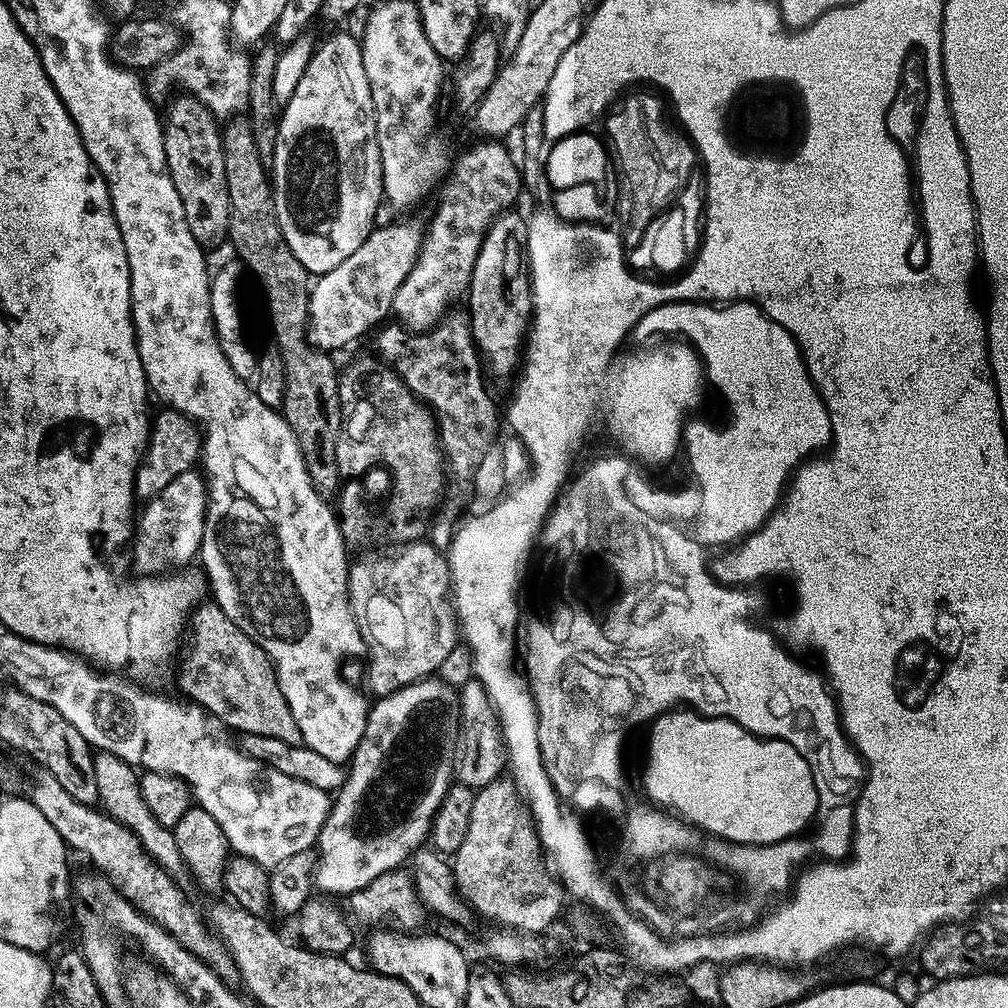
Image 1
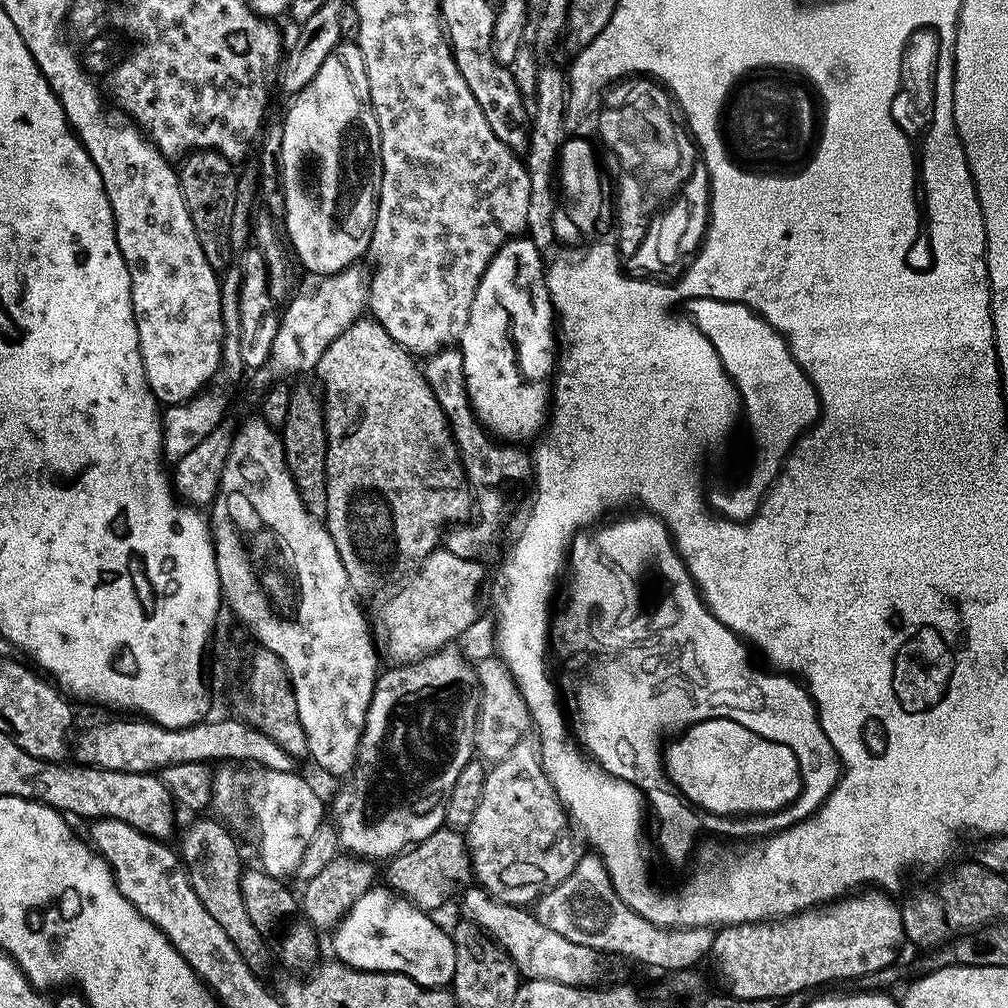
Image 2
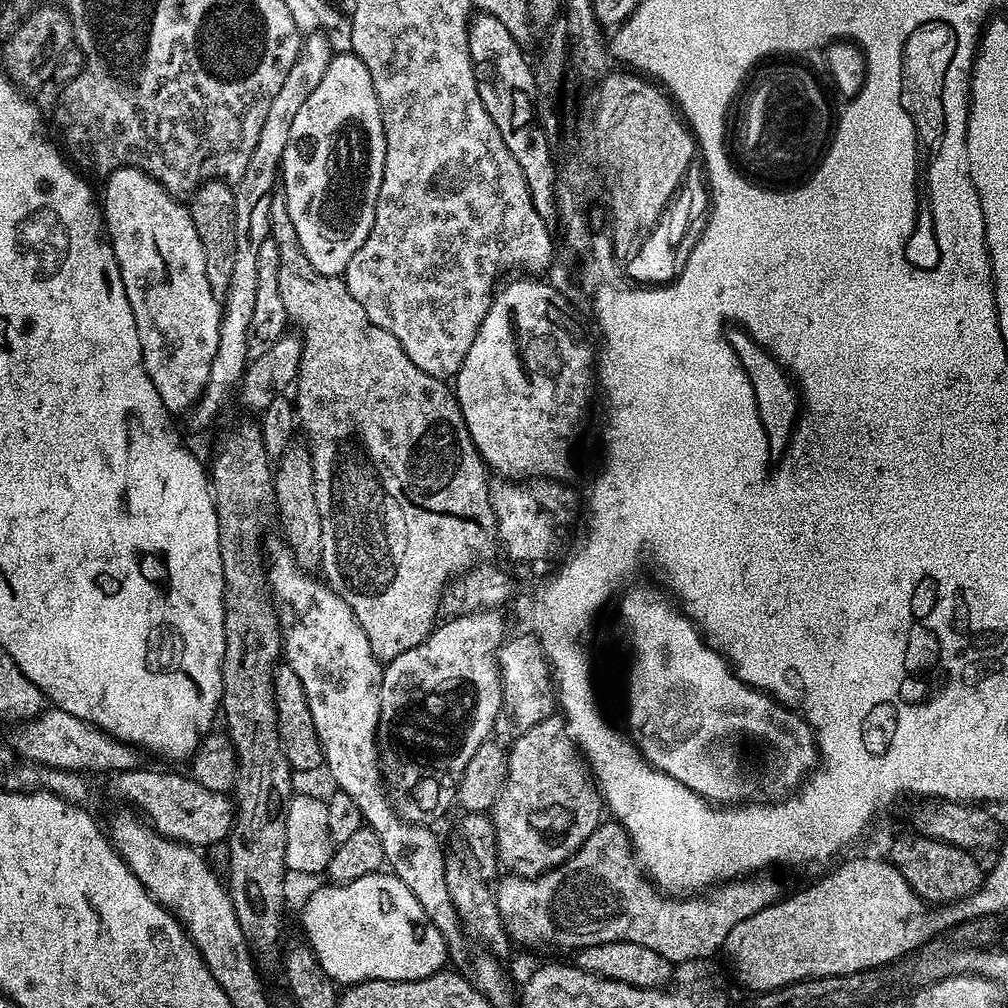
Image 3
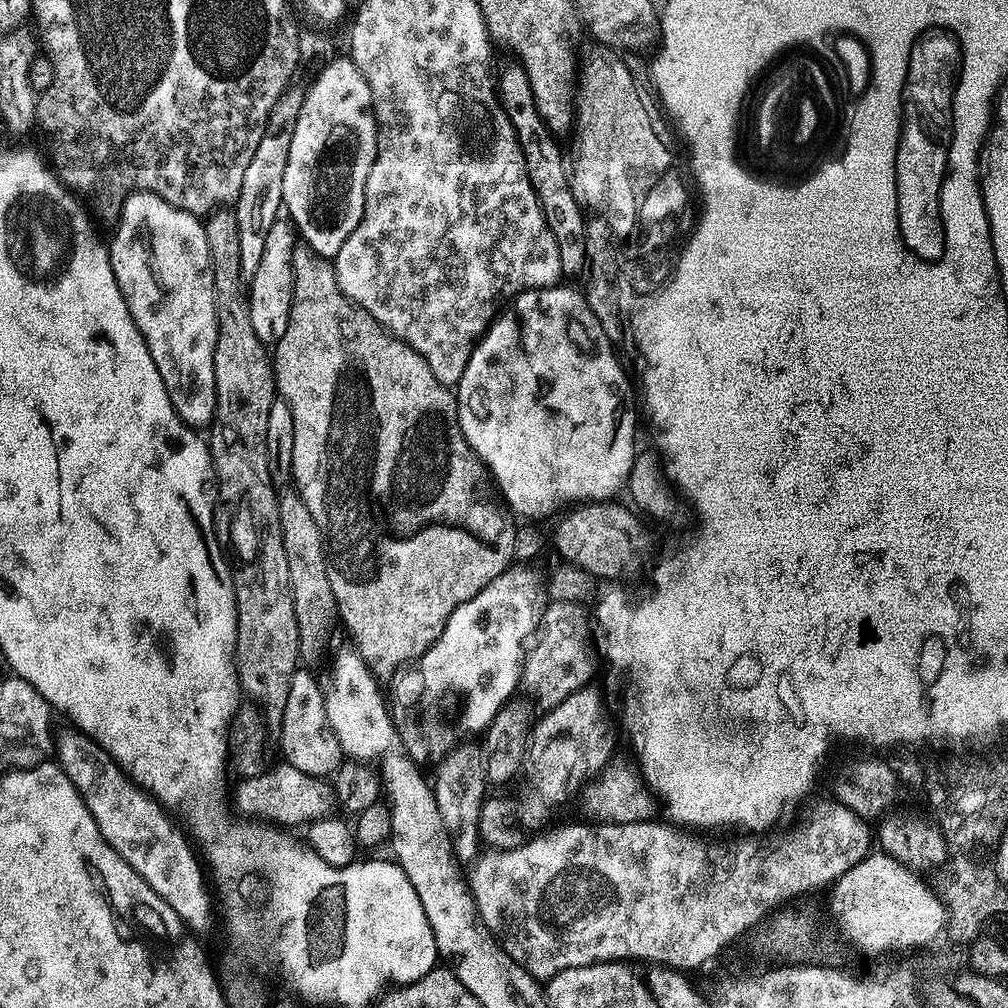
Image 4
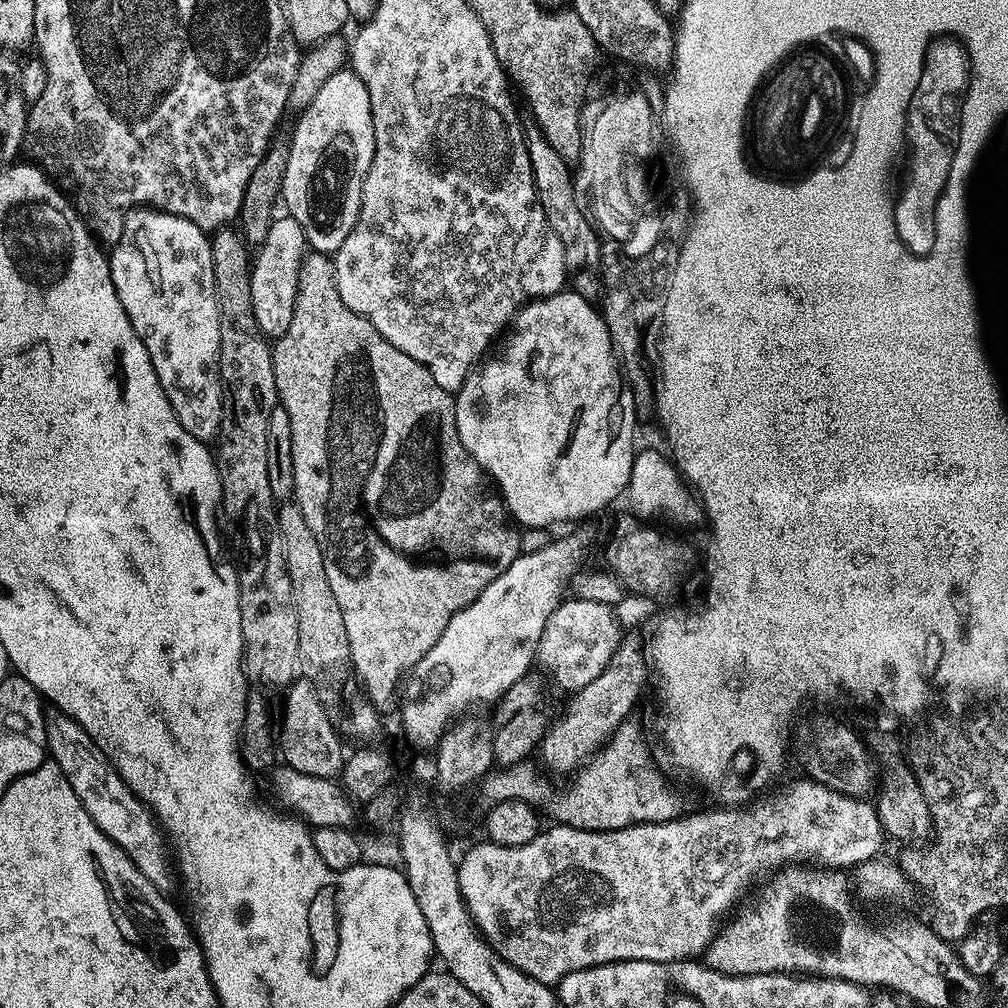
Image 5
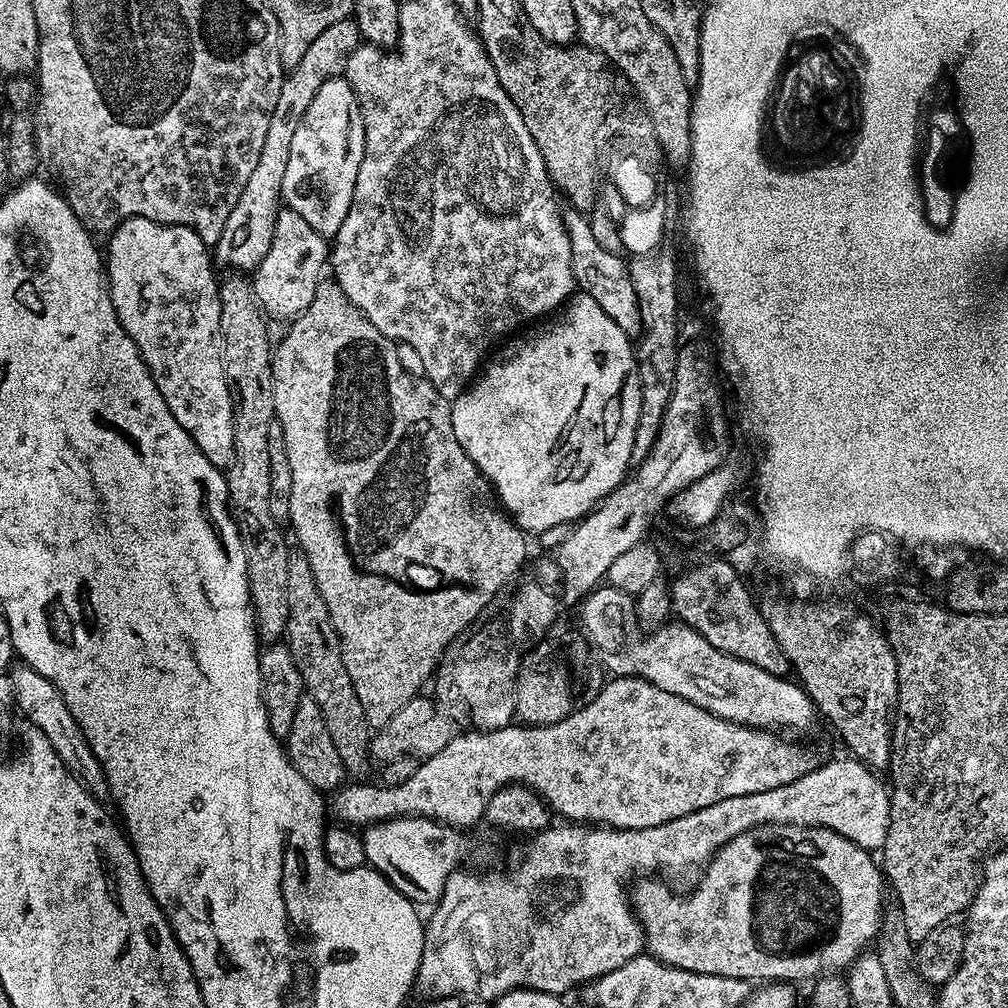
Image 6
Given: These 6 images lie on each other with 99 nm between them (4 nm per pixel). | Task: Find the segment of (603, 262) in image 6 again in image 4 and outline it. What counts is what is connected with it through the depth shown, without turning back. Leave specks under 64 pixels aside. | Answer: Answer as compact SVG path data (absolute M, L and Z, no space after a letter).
M511 62L504 69L499 69L494 80L500 105L514 126L514 134L518 138L518 146L524 155L528 177L532 189L536 192L538 206L544 215L546 226L550 226L550 234L554 234L554 242L558 242L558 258L560 270L565 277L576 276L585 271L586 251L584 249L584 228L586 221L582 204L575 200L575 192L571 191L570 168L564 165L564 156L556 145L557 137L546 126L542 114L538 114L538 106L534 102L534 90L530 90L530 78L526 78L526 70L518 62Z

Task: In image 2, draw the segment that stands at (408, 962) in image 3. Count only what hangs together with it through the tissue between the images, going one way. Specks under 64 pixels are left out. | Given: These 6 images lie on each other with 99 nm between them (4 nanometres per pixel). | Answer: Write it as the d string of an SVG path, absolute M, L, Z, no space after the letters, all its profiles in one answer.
M373 886L350 906L332 936L335 959L363 972L406 974L424 988L447 989L454 978L454 942L428 912L387 886Z

